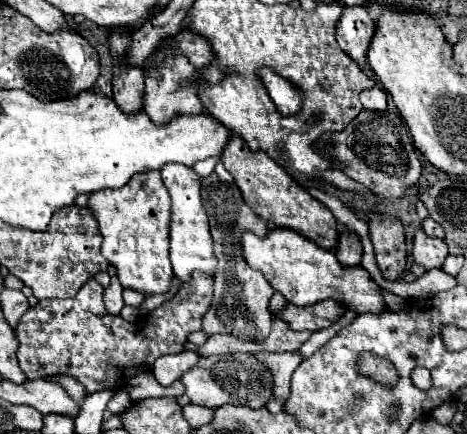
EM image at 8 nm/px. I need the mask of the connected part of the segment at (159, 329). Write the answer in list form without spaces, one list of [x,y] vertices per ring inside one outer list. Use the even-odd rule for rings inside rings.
[[[194,273],[194,281],[190,285],[182,285],[178,293],[164,301],[156,311],[148,315],[148,323],[126,323],[120,315],[110,315],[104,309],[102,303],[102,285],[96,283],[94,279],[86,281],[86,285],[78,291],[76,297],[72,299],[42,299],[36,307],[30,307],[24,317],[20,319],[16,331],[16,337],[20,341],[18,347],[18,361],[20,369],[26,373],[28,379],[46,379],[46,377],[74,377],[86,387],[86,393],[92,395],[96,391],[104,389],[124,389],[128,381],[138,373],[138,371],[150,371],[154,361],[162,355],[168,353],[180,353],[186,337],[192,331],[200,331],[202,327],[202,315],[210,309],[212,303],[212,279],[204,273]]]

